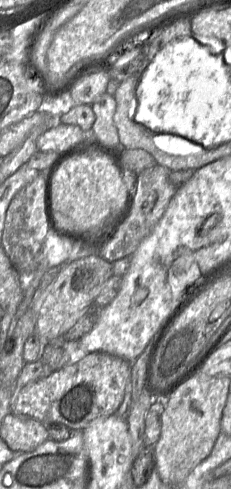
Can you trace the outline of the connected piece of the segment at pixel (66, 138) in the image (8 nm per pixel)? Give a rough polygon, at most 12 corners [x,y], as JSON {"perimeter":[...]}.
{"perimeter":[[60,123],[38,137],[37,150],[58,153],[101,141]]}

